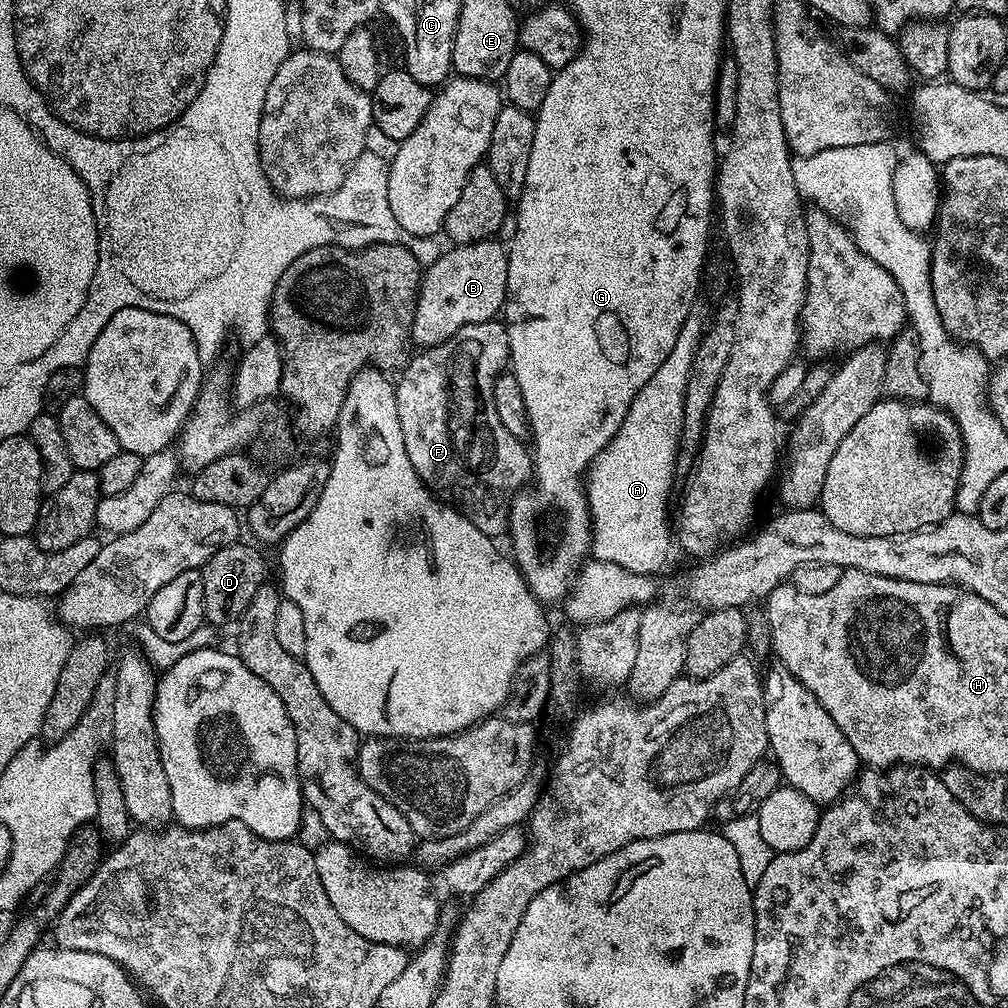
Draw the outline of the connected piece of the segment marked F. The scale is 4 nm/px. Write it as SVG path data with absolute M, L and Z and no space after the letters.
M499 319L467 324L451 340L425 348L419 354L409 359L402 372L404 377L395 381L398 422L410 466L439 499L457 508L482 534L503 537L508 527L510 497L534 476L533 453L524 449L525 441L514 438L502 426L502 418L498 418L494 408L494 382L510 364L508 329Z

